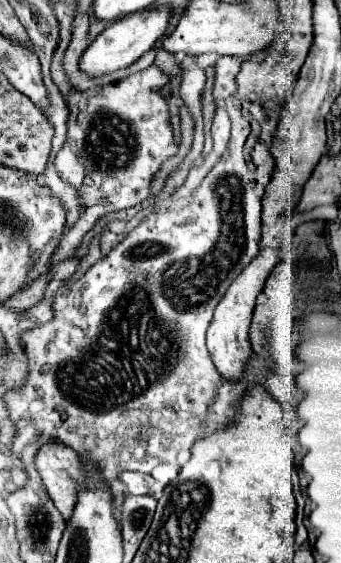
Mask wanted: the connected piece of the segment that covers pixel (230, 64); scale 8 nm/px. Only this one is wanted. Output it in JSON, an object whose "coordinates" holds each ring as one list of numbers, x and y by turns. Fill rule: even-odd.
{"coordinates":[[222,57,216,61,216,85,214,85,216,101,224,101,226,97,236,93,236,75,242,63,244,63,242,57]]}

